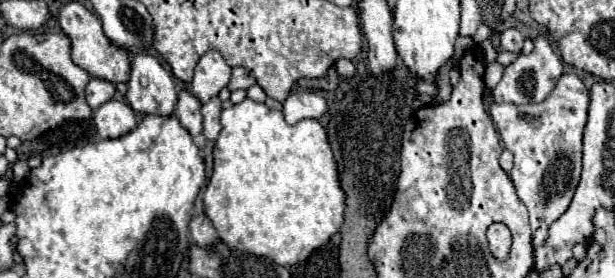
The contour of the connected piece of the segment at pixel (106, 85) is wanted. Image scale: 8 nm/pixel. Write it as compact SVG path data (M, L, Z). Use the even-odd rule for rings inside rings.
M94 77L94 79L90 79L90 83L86 87L86 101L92 109L96 109L102 103L110 101L114 97L114 93L116 93L116 87L110 81Z

